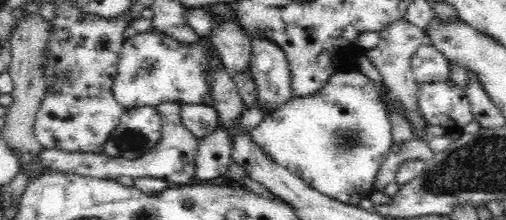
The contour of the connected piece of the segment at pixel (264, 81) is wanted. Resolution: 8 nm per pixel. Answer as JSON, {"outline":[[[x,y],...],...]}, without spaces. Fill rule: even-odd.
{"outline":[[[260,31],[252,35],[250,41],[251,55],[247,68],[251,72],[255,84],[257,84],[257,92],[259,92],[257,103],[261,103],[262,107],[268,107],[269,115],[269,113],[277,111],[285,101],[294,98],[291,91],[292,83],[289,64],[281,47],[270,41],[267,37],[264,37]]]}

